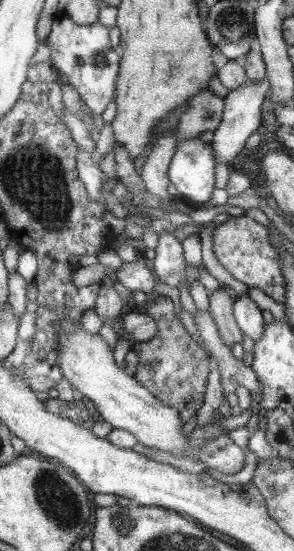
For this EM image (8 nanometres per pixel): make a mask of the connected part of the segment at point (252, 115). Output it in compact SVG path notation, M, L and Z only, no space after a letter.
M264 77L259 82L247 81L238 89L229 91L223 98L225 104L222 119L219 127L213 131L214 138L210 141L218 163L230 163L242 151L248 137L260 128L262 125L262 105L264 105L264 99L268 97L270 90L270 82Z

